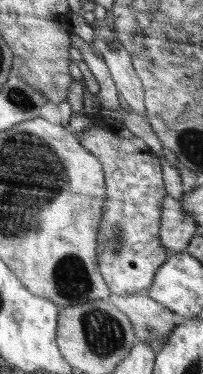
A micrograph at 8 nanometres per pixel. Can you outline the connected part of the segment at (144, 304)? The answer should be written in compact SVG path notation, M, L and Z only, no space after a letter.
M139 292L127 296L110 293L109 300L129 316L137 340L151 345L156 353L170 340L180 319L153 297Z

